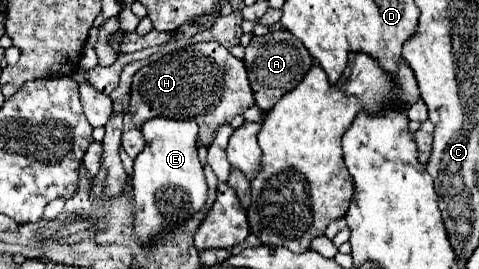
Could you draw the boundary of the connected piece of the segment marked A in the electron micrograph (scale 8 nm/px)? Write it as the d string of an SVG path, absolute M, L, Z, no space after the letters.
M276 30L266 36L252 38L252 42L246 46L244 64L248 68L248 80L254 90L256 104L264 112L268 112L286 92L290 92L292 88L298 86L298 82L304 78L304 74L312 66L312 58L296 36L292 36L286 30Z

